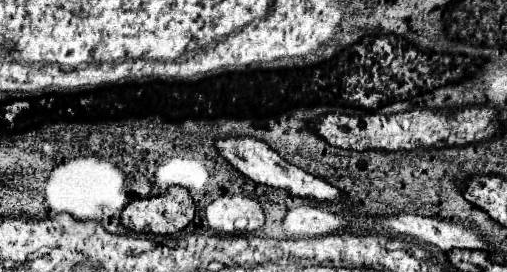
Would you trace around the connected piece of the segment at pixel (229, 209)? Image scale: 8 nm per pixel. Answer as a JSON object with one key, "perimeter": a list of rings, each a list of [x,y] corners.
{"perimeter":[[[234,194],[234,196],[220,196],[206,206],[206,220],[210,228],[218,234],[232,236],[246,231],[254,232],[264,224],[264,212],[260,204],[252,198]]]}

